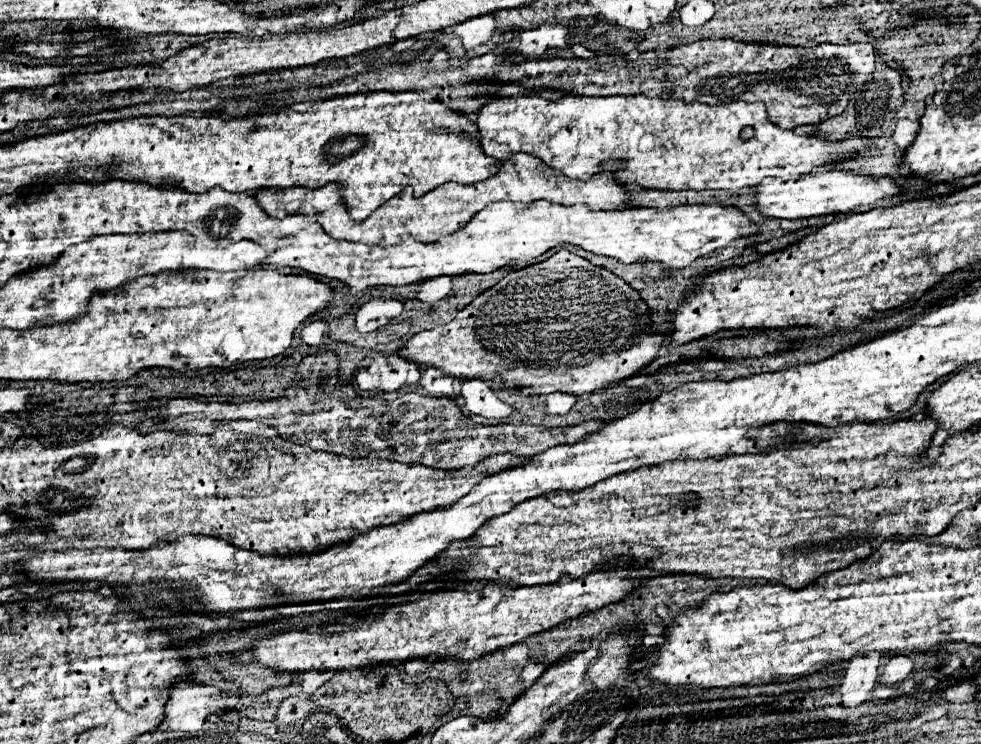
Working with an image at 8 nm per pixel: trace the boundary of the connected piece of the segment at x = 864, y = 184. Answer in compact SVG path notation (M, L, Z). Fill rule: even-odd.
M820 170L800 180L764 180L764 184L756 186L756 204L762 216L766 218L810 218L824 216L832 212L850 212L856 206L872 206L878 200L886 200L898 196L902 188L890 176L856 176L850 172L838 170Z

